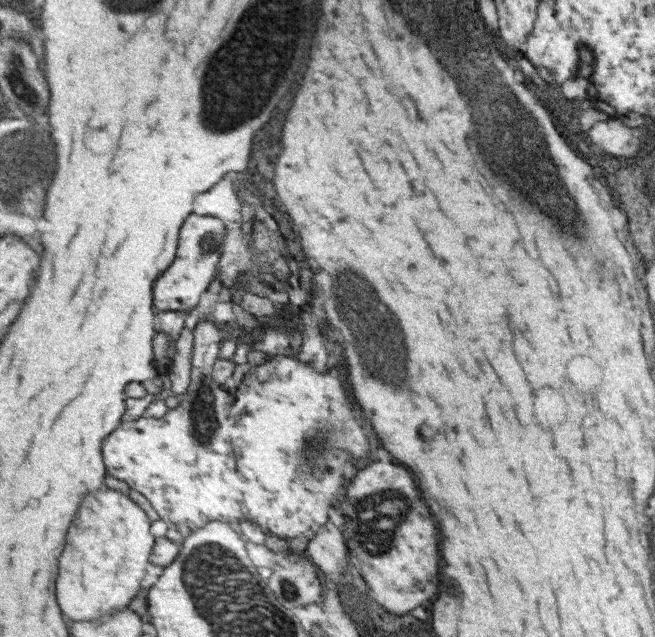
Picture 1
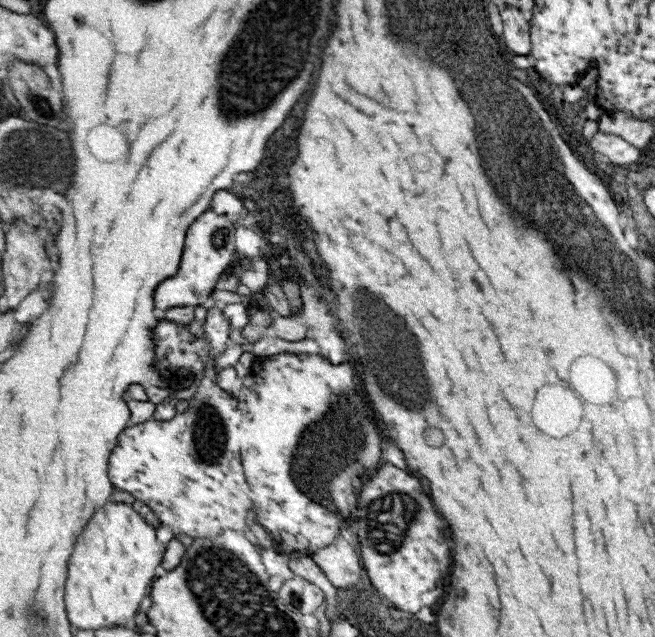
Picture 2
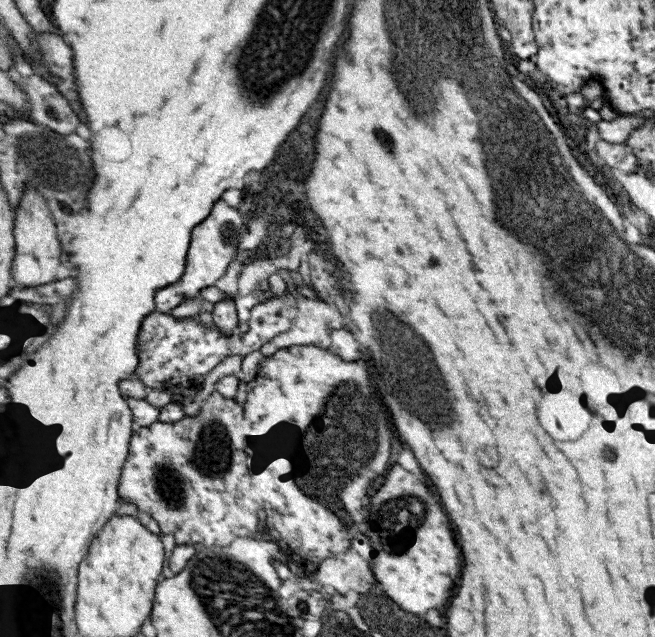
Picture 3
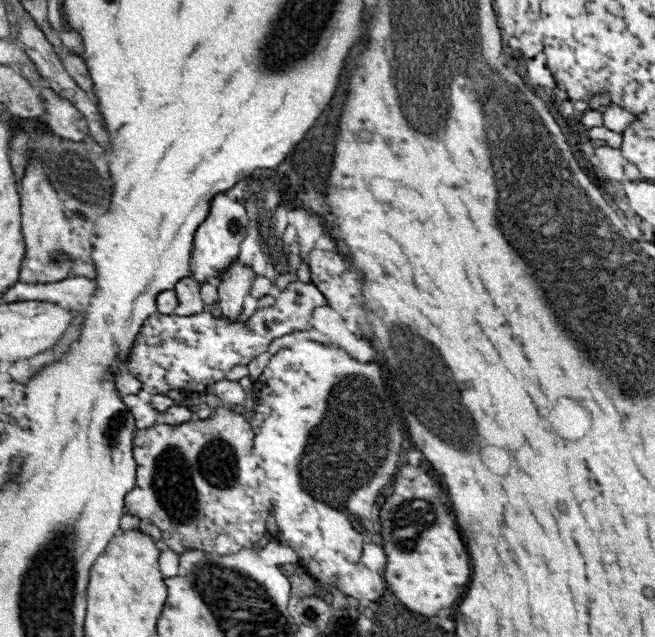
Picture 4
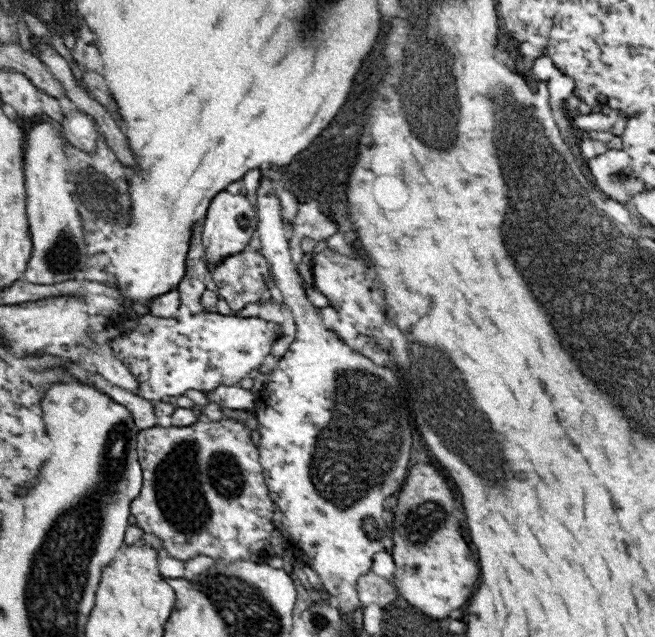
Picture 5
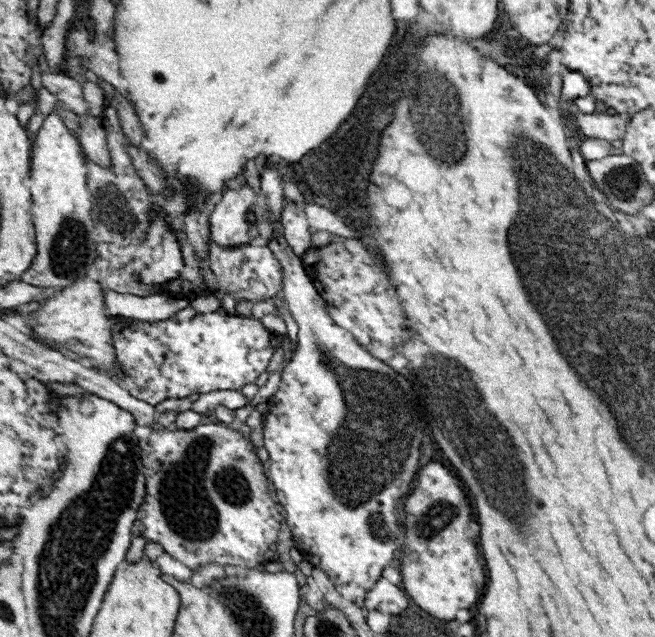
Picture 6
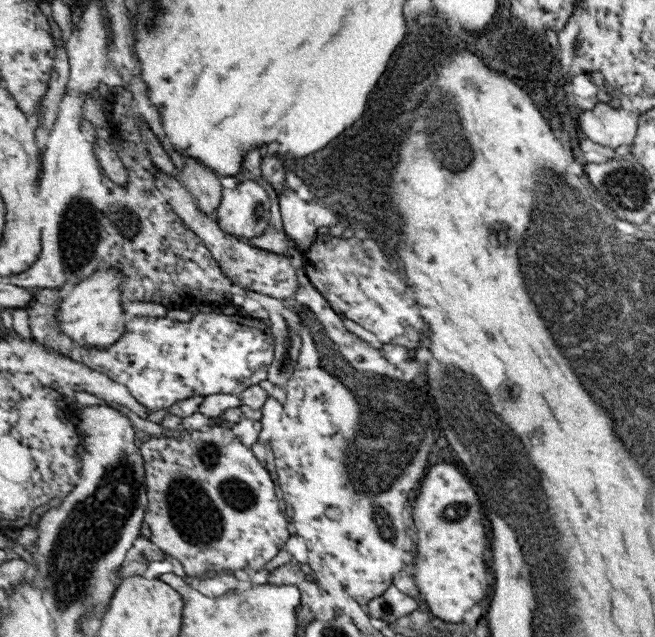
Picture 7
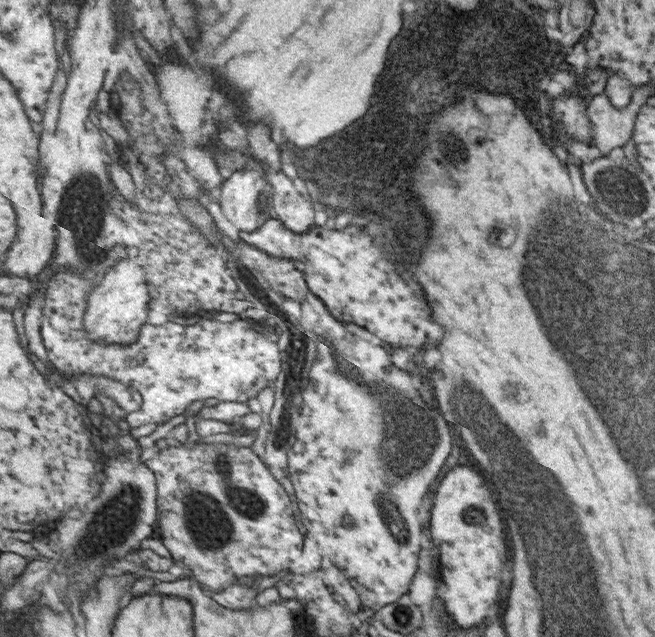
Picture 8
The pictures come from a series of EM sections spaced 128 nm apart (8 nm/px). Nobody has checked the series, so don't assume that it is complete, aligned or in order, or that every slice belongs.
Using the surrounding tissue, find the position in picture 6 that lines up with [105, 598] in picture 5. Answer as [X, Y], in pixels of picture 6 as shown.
[105, 598]

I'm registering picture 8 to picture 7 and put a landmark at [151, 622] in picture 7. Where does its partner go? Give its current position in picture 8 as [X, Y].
[158, 626]

